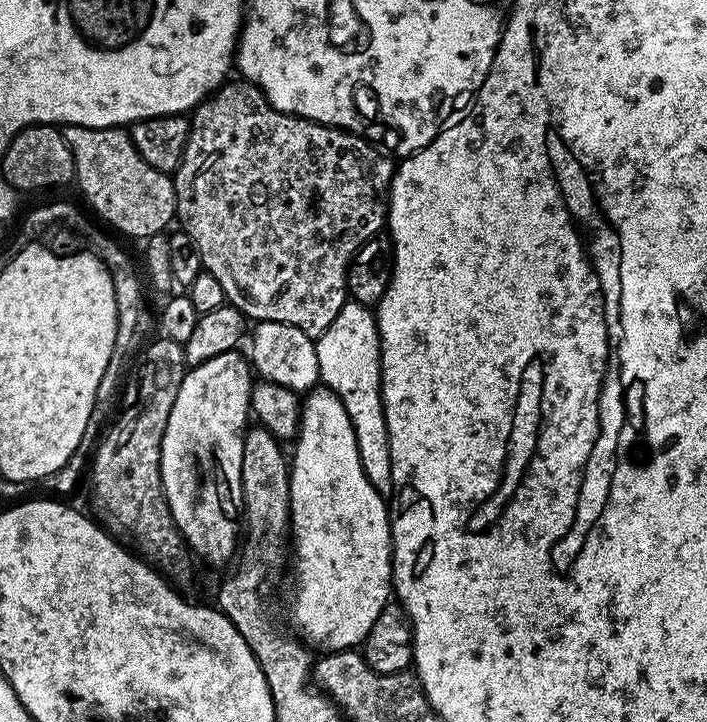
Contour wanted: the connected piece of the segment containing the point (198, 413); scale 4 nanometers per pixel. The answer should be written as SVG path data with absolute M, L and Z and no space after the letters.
M233 350L218 354L218 358L210 358L210 362L202 362L197 368L188 368L185 371L178 398L174 398L174 410L170 410L170 422L166 422L166 434L162 438L160 451L162 486L170 514L177 530L184 535L185 544L208 564L227 565L237 555L238 537L242 532L240 467L242 442L249 423L247 420L250 420L250 409L247 403L242 402L240 380L247 378L250 364L238 353L239 351Z

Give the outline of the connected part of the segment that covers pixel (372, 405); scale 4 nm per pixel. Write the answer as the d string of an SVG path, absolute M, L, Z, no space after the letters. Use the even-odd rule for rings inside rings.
M345 302L342 310L338 310L338 318L334 318L315 341L319 383L334 393L342 406L346 406L348 421L358 442L358 458L366 478L370 478L370 486L374 486L380 496L391 497L390 442L380 397L380 335L373 309L367 304Z

